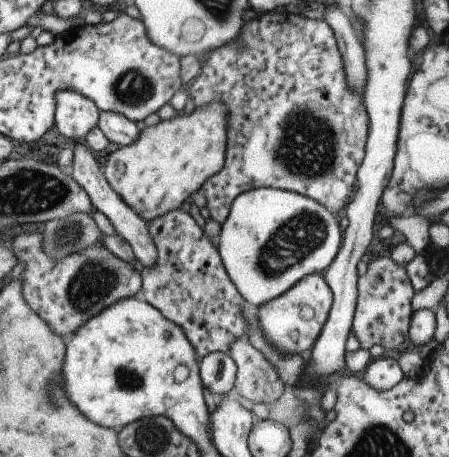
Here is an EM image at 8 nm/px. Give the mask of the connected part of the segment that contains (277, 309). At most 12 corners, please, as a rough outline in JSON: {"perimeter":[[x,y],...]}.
{"perimeter":[[325,277],[302,278],[259,306],[265,338],[307,355],[334,294]]}

